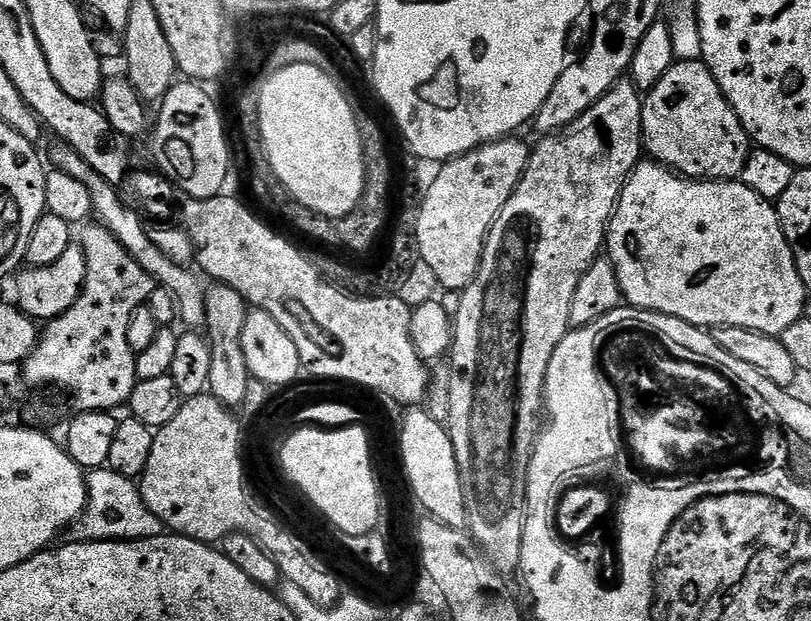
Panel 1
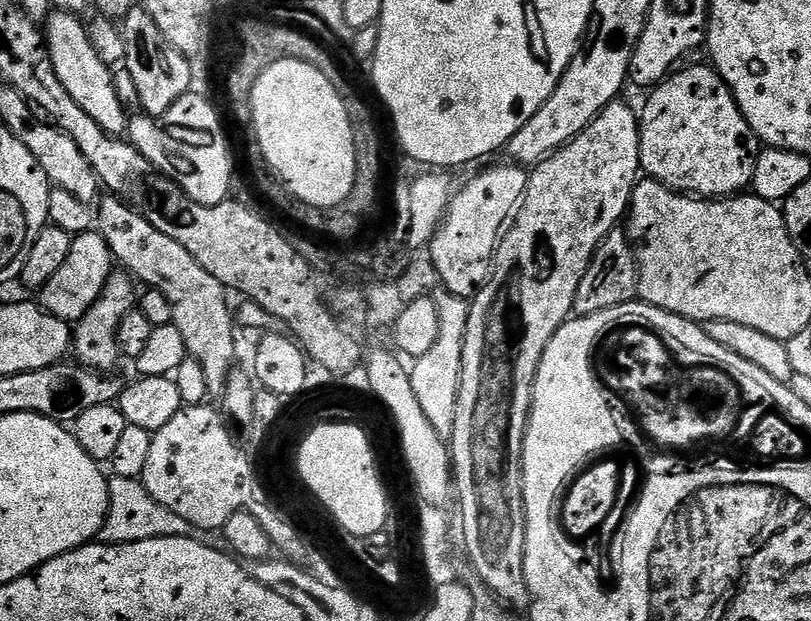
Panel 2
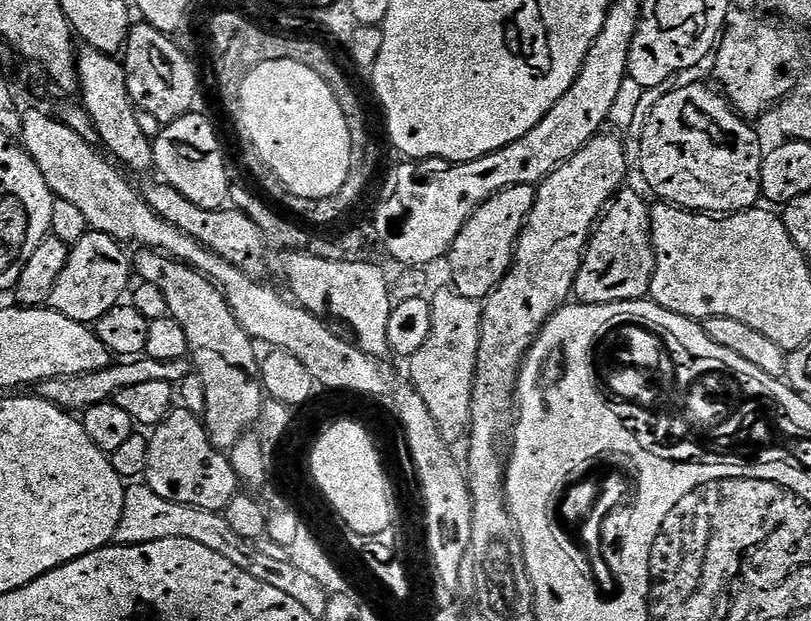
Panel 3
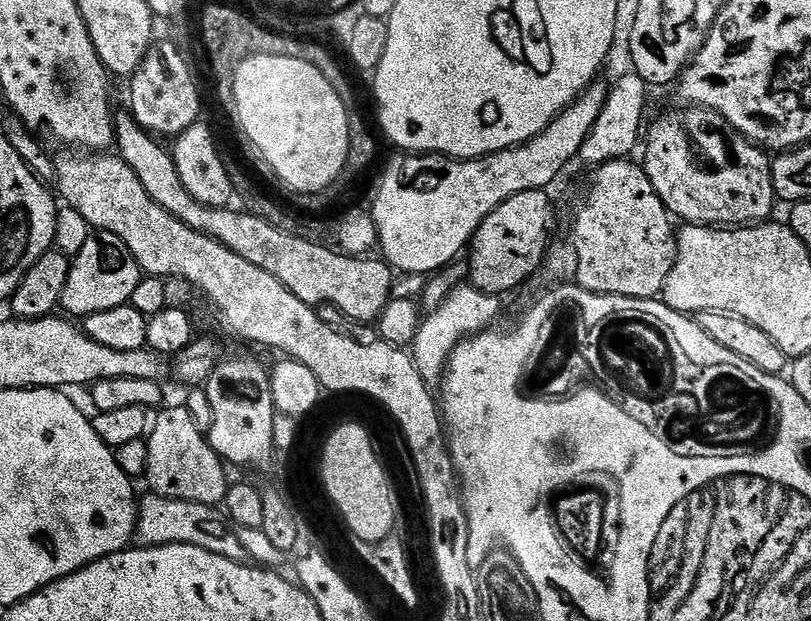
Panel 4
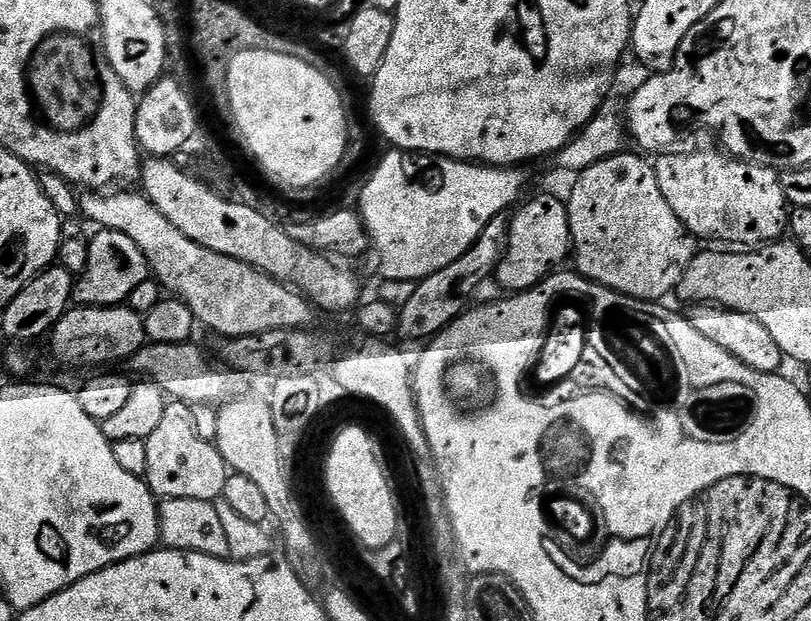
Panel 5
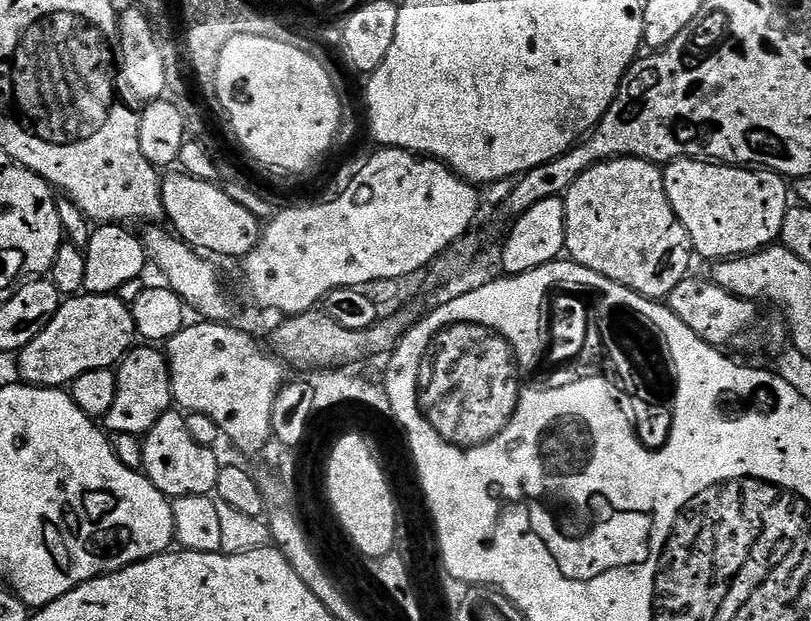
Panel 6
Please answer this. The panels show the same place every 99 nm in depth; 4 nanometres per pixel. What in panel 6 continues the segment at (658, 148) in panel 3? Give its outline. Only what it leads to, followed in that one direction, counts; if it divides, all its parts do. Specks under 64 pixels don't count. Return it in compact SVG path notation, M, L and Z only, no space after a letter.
M704 158L673 160L671 164L663 165L662 171L670 206L688 231L697 257L705 256L711 262L732 260L735 256L749 256L751 252L758 252L779 241L782 222L790 207L790 184L777 172L709 162Z

